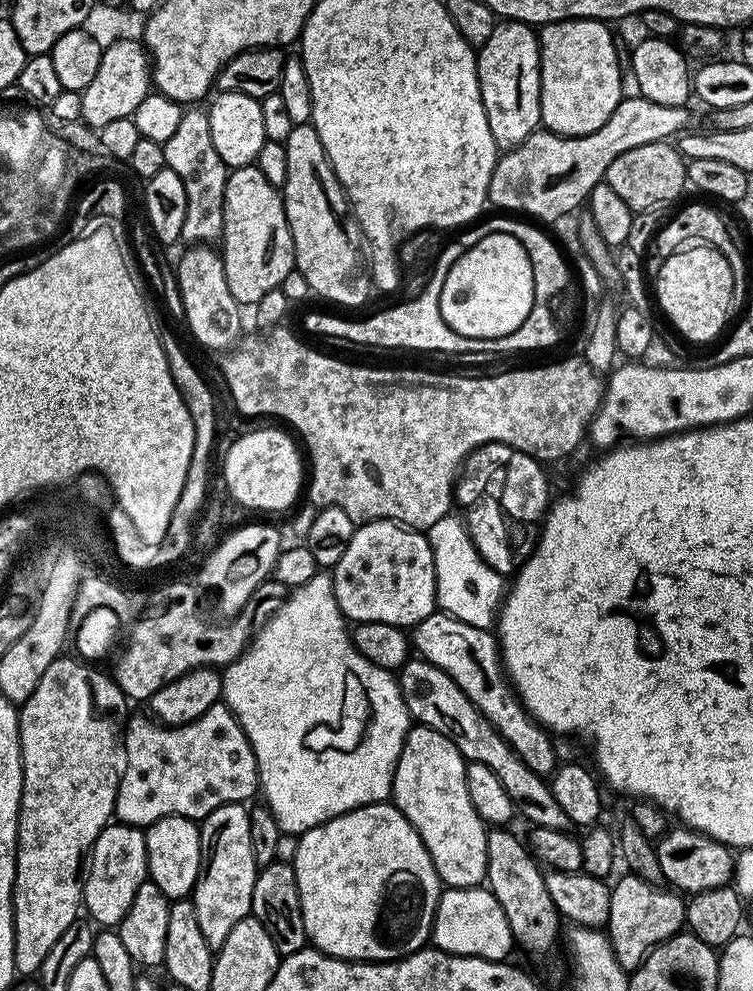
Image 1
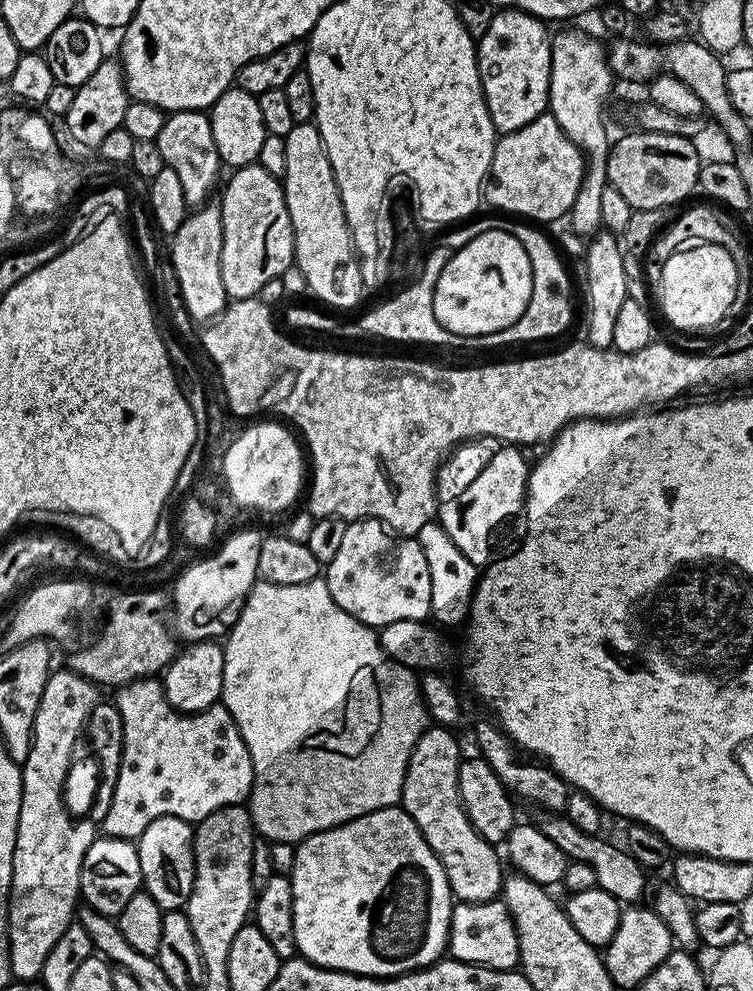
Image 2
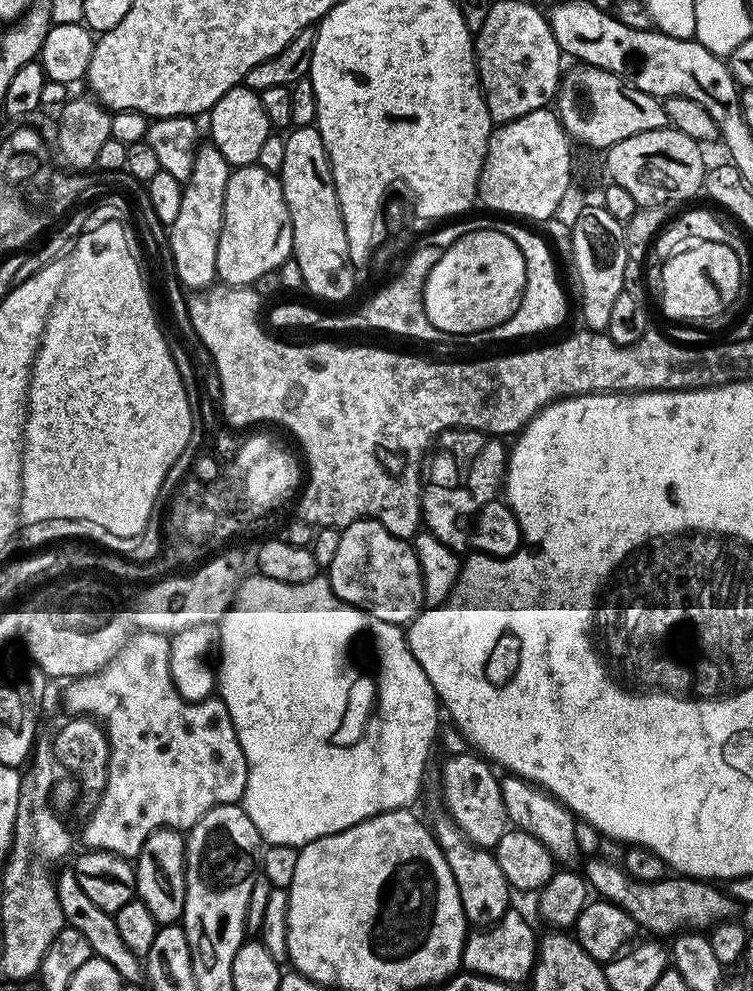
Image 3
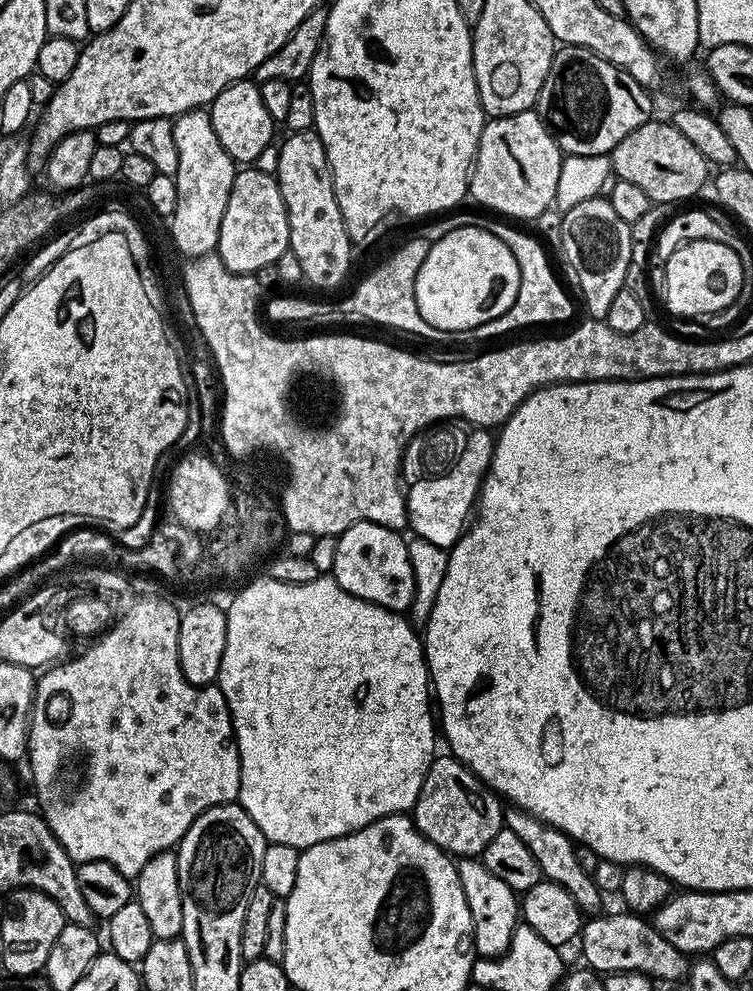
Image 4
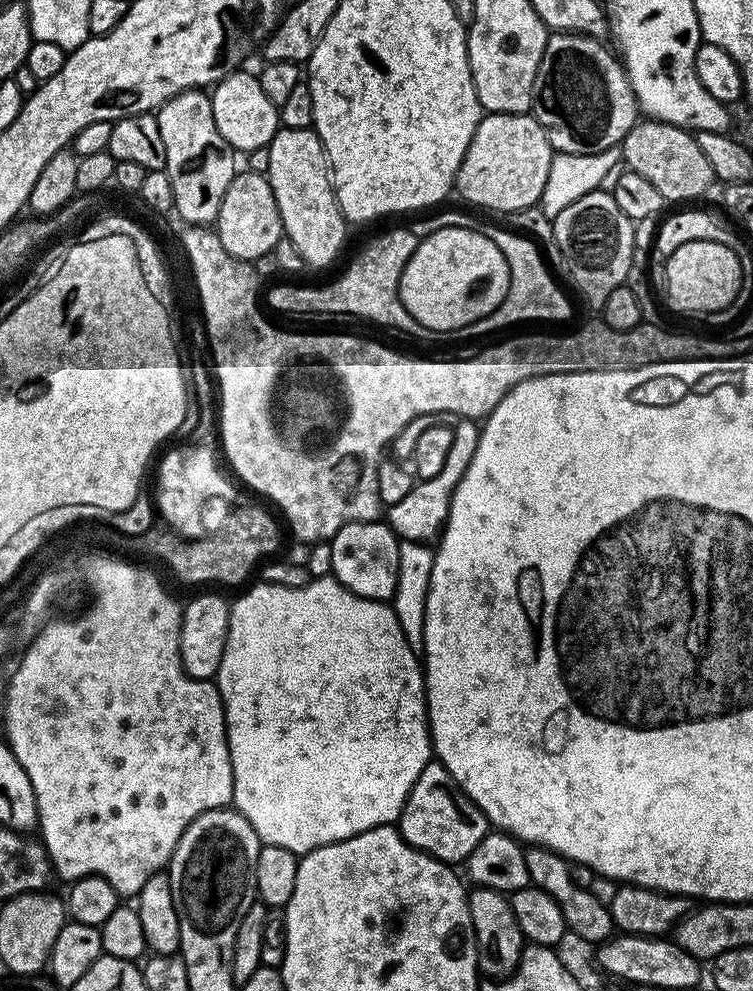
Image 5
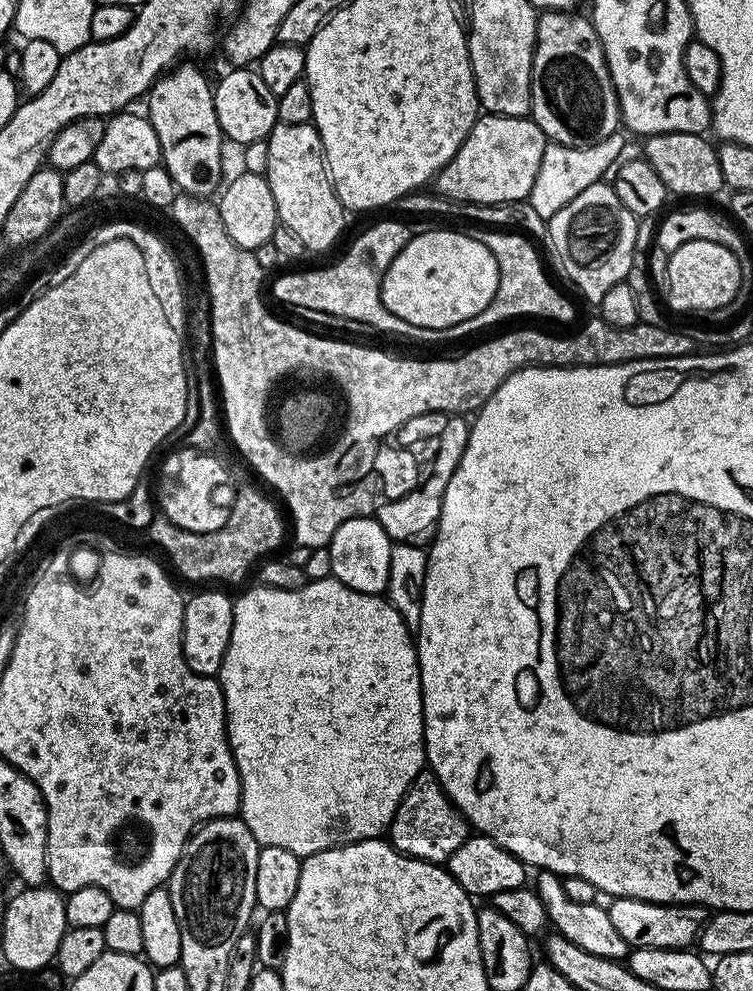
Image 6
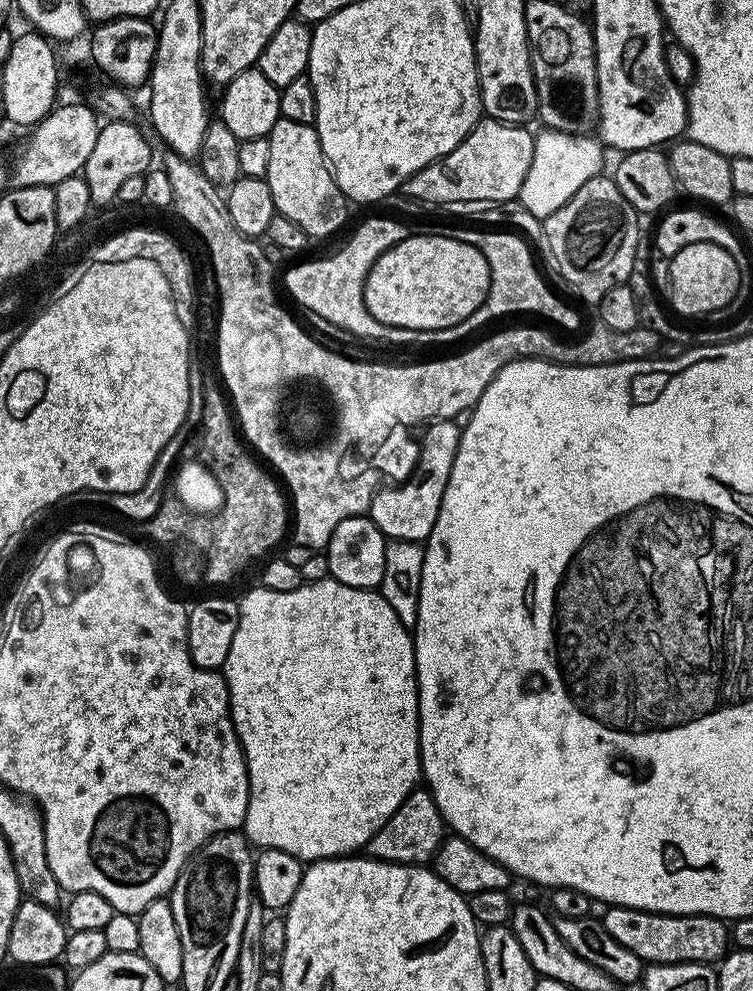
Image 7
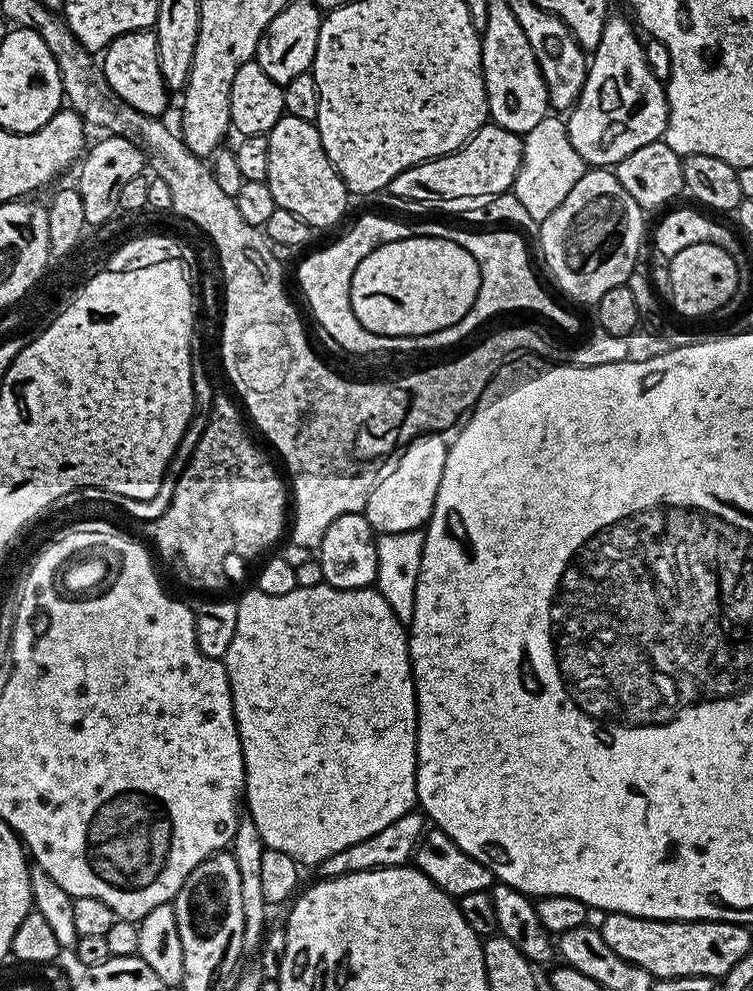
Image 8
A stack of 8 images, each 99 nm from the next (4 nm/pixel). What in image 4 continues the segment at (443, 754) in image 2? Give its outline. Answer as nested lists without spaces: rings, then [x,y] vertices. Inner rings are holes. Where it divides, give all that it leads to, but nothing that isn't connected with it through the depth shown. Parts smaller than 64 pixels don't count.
[[[464,858],[456,865],[462,890],[466,894],[466,902],[470,906],[470,918],[472,919],[472,947],[475,955],[480,958],[501,956],[510,946],[510,938],[514,938],[516,925],[521,923],[521,901],[517,892],[502,878],[490,874],[486,870],[483,859]]]

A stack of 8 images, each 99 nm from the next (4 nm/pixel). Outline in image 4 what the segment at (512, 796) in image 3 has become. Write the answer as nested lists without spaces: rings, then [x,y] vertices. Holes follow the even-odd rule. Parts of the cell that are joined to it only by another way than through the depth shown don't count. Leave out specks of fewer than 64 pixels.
[[[515,806],[504,808],[504,827],[510,829],[514,834],[518,834],[518,838],[522,838],[522,842],[526,842],[526,850],[530,850],[530,854],[534,854],[534,862],[538,862],[541,877],[564,887],[582,913],[596,914],[601,911],[600,888],[595,884],[597,881],[590,874],[586,874],[586,870],[582,870],[576,853],[577,845],[565,832],[545,824],[537,816],[532,816],[526,810]]]

